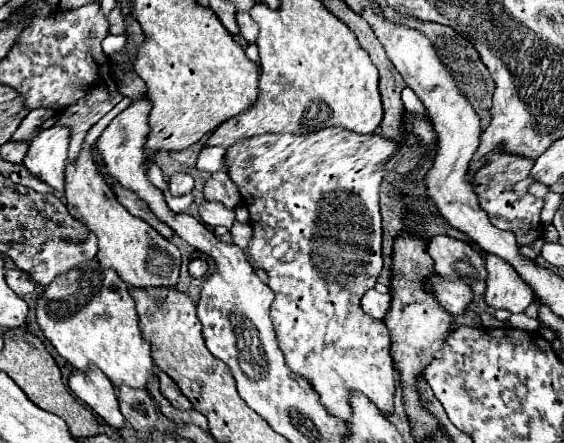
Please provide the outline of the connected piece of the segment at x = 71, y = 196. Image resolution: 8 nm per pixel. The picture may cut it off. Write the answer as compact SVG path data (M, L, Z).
M128 97L123 99L109 111L101 121L97 121L83 143L81 157L75 163L69 163L65 169L65 201L69 213L85 223L99 237L99 253L97 259L103 267L115 269L117 275L129 283L131 287L177 287L179 283L179 267L181 253L171 241L161 237L151 225L135 219L117 199L111 195L111 187L103 183L103 177L97 173L95 163L91 163L91 145L97 143L99 135L107 129L107 125L123 112L131 103Z

